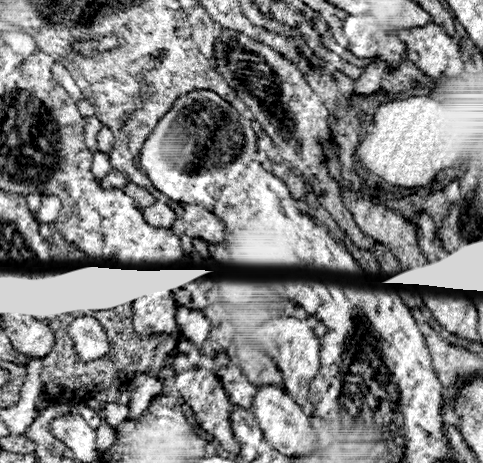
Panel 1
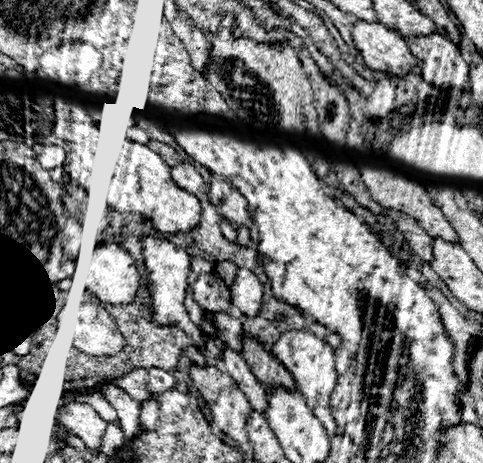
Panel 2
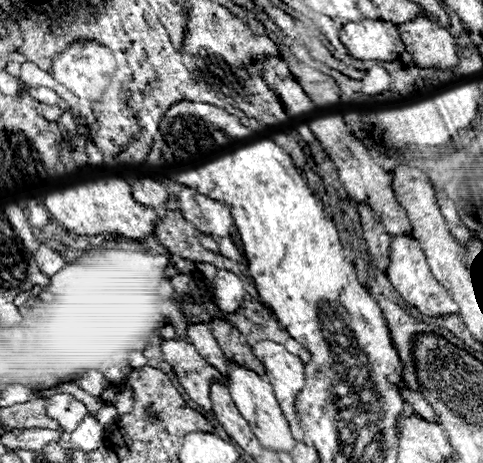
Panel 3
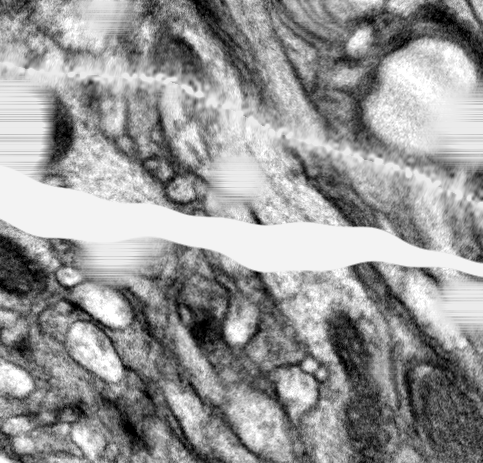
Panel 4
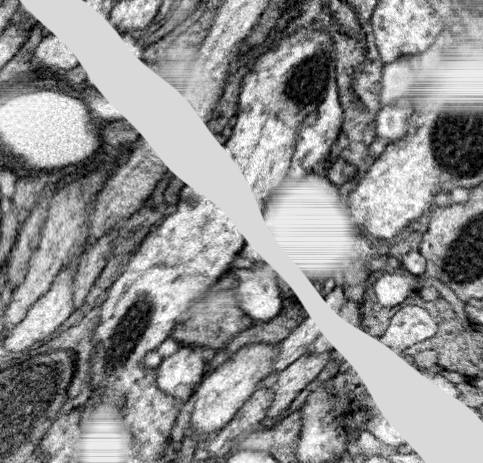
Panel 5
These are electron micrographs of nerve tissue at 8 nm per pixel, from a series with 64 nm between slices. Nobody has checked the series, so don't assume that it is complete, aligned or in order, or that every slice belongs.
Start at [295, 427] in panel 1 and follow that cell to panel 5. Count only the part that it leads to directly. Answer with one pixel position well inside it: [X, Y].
[225, 390]

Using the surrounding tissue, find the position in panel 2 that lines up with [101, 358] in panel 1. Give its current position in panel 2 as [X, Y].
[111, 351]

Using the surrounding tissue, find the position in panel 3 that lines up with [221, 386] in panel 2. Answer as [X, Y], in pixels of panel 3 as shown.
[195, 364]

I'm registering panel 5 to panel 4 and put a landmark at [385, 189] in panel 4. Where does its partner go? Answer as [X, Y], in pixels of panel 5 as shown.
[102, 210]

